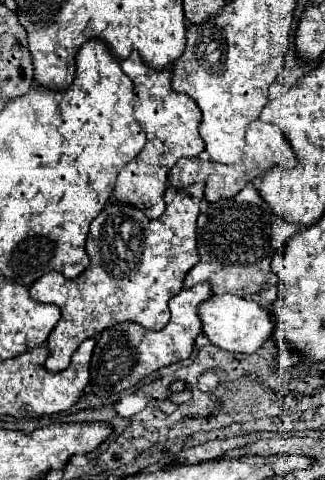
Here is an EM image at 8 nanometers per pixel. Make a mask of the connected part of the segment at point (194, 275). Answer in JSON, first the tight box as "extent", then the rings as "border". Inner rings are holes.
{"extent":[185,182,303,296],"border":[[[249,182],[237,196],[233,198],[225,198],[219,202],[211,202],[207,204],[199,218],[197,218],[197,250],[199,250],[199,264],[193,266],[187,276],[185,276],[185,286],[191,288],[199,282],[211,282],[211,288],[215,294],[237,294],[237,296],[249,296],[249,294],[257,294],[265,288],[271,288],[279,282],[277,272],[271,266],[271,260],[277,252],[281,252],[287,244],[287,240],[299,232],[303,226],[295,224],[295,222],[285,222],[283,218],[279,218],[271,204],[267,204],[259,190],[255,188],[253,182]]]}

